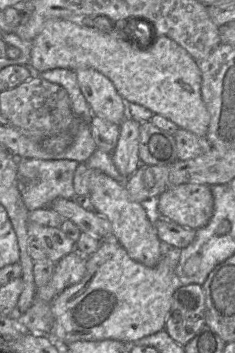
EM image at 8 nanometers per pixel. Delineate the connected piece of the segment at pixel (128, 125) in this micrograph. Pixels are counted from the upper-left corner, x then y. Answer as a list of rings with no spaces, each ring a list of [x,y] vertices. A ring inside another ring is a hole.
[[[127,117],[120,124],[117,145],[112,155],[113,163],[124,177],[130,177],[140,166],[139,138],[141,123]]]

